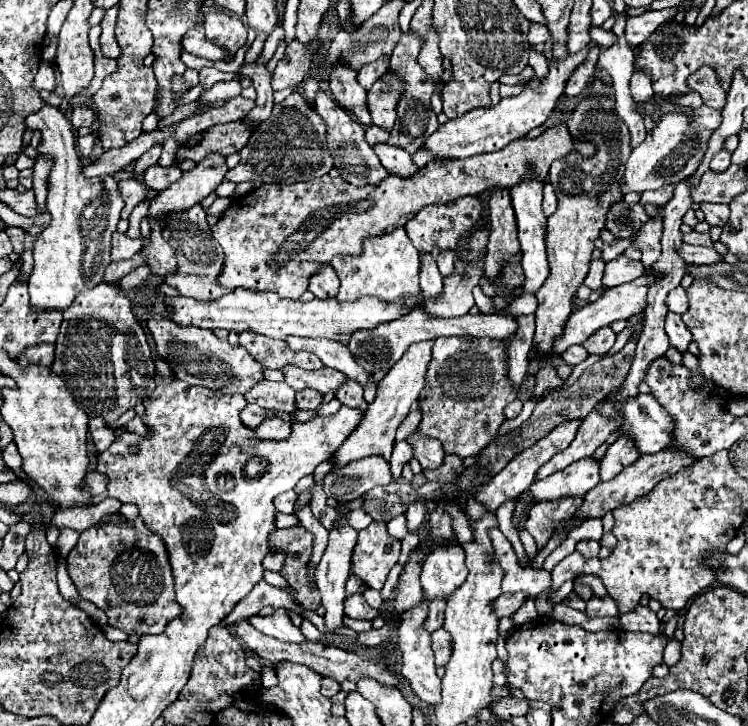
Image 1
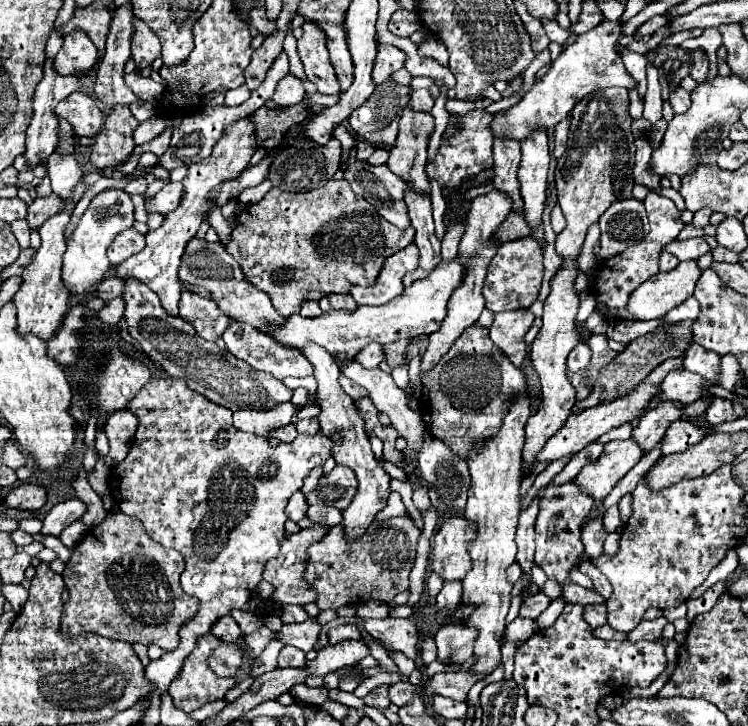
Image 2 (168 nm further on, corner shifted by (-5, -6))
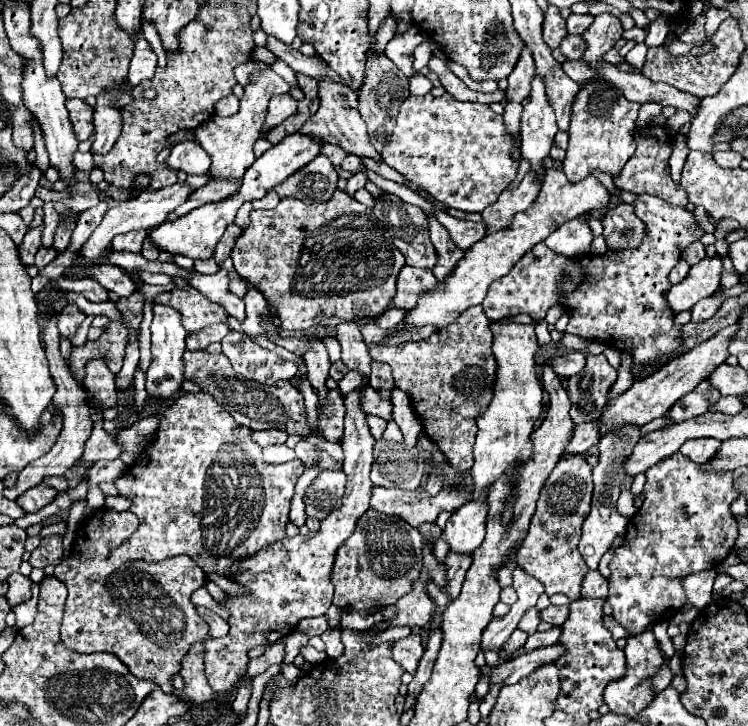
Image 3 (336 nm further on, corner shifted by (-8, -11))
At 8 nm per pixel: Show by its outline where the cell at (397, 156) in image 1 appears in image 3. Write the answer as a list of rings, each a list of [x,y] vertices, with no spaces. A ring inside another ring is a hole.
[[[388,309],[378,317],[378,325],[382,329],[391,329],[403,319],[405,314],[406,311],[403,309]]]

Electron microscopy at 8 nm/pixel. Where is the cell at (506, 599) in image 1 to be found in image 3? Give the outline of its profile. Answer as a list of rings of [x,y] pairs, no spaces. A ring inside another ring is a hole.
[[[550,605],[550,607],[546,607],[546,609],[540,611],[540,619],[548,621],[552,625],[564,623],[566,617],[568,617],[568,607],[554,607],[554,605]]]

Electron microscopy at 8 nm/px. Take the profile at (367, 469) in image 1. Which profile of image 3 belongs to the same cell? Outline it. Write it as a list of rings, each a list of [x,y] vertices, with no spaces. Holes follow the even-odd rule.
[[[340,469],[320,471],[316,481],[308,487],[304,495],[306,515],[324,519],[328,513],[338,509],[344,497],[344,487],[346,487],[346,475]]]

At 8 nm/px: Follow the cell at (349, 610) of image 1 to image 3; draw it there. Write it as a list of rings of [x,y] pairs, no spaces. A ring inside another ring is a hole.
[[[410,633],[408,637],[394,641],[392,643],[392,653],[394,653],[396,663],[400,663],[408,673],[414,675],[416,673],[416,665],[420,661],[420,655],[424,653],[422,637]]]

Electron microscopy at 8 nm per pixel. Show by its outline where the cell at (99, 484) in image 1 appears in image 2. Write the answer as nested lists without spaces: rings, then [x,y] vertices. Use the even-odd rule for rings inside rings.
[[[79,498],[73,500],[65,500],[57,506],[51,508],[51,512],[47,514],[47,518],[43,520],[43,528],[41,534],[43,536],[55,536],[59,538],[61,532],[77,518],[81,518],[85,514],[85,504]]]

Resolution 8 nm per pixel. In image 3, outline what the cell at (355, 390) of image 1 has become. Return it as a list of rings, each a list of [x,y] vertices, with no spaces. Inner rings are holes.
[[[368,415],[368,427],[370,427],[374,439],[380,439],[382,433],[384,433],[384,429],[386,429],[386,421],[380,419],[378,415]]]

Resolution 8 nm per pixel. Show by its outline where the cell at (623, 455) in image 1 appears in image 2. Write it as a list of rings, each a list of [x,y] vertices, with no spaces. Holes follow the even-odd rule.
[[[667,400],[667,402],[659,402],[655,408],[647,410],[645,416],[639,420],[637,428],[633,430],[633,440],[637,440],[637,444],[645,452],[651,452],[655,448],[655,444],[663,438],[669,424],[683,416],[681,408],[683,408],[681,402]]]

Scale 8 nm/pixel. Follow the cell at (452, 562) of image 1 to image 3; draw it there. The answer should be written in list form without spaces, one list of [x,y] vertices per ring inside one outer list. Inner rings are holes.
[[[470,501],[464,507],[456,509],[448,519],[442,537],[450,545],[450,551],[458,555],[472,555],[476,547],[484,541],[484,527],[486,527],[488,505]]]

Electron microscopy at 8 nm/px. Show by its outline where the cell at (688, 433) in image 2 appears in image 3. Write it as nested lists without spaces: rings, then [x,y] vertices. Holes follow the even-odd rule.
[[[688,439],[684,447],[680,447],[680,453],[692,459],[694,463],[706,463],[716,455],[720,447],[720,441],[716,439]]]

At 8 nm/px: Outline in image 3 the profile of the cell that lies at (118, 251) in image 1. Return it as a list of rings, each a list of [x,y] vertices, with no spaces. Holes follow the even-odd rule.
[[[130,231],[124,235],[116,235],[116,239],[112,239],[112,251],[132,251],[132,253],[140,253],[142,251],[142,241],[146,237],[146,231]]]

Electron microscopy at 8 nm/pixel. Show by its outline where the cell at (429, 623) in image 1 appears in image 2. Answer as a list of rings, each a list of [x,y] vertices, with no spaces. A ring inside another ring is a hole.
[[[453,580],[453,582],[445,582],[441,592],[437,594],[437,608],[439,610],[457,610],[459,602],[461,602],[461,580]]]

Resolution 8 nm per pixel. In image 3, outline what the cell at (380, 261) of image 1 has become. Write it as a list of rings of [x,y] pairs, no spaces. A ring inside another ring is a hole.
[[[404,265],[398,281],[396,281],[396,295],[392,299],[392,305],[398,309],[412,309],[416,305],[416,295],[426,291],[436,283],[436,277],[428,269],[416,269]]]

